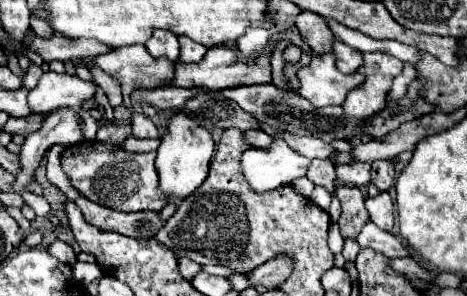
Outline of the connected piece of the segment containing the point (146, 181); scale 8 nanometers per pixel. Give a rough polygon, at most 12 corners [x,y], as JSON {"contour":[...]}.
{"contour":[[83,140],[61,168],[87,200],[159,212],[155,152]]}

